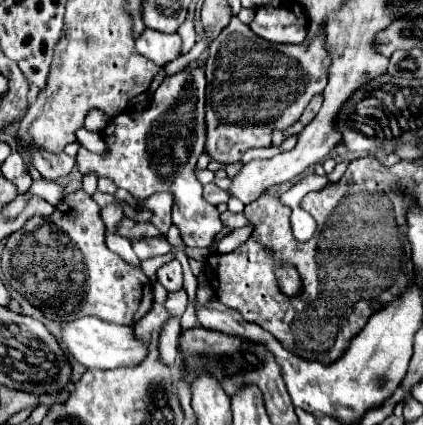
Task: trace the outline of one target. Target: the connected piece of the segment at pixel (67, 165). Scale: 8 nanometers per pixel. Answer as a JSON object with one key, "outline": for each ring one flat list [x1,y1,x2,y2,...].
{"outline":[[41,149,31,153,31,163,45,179,57,181,71,173,71,169,75,167,75,157,69,157,67,153,47,153]]}

